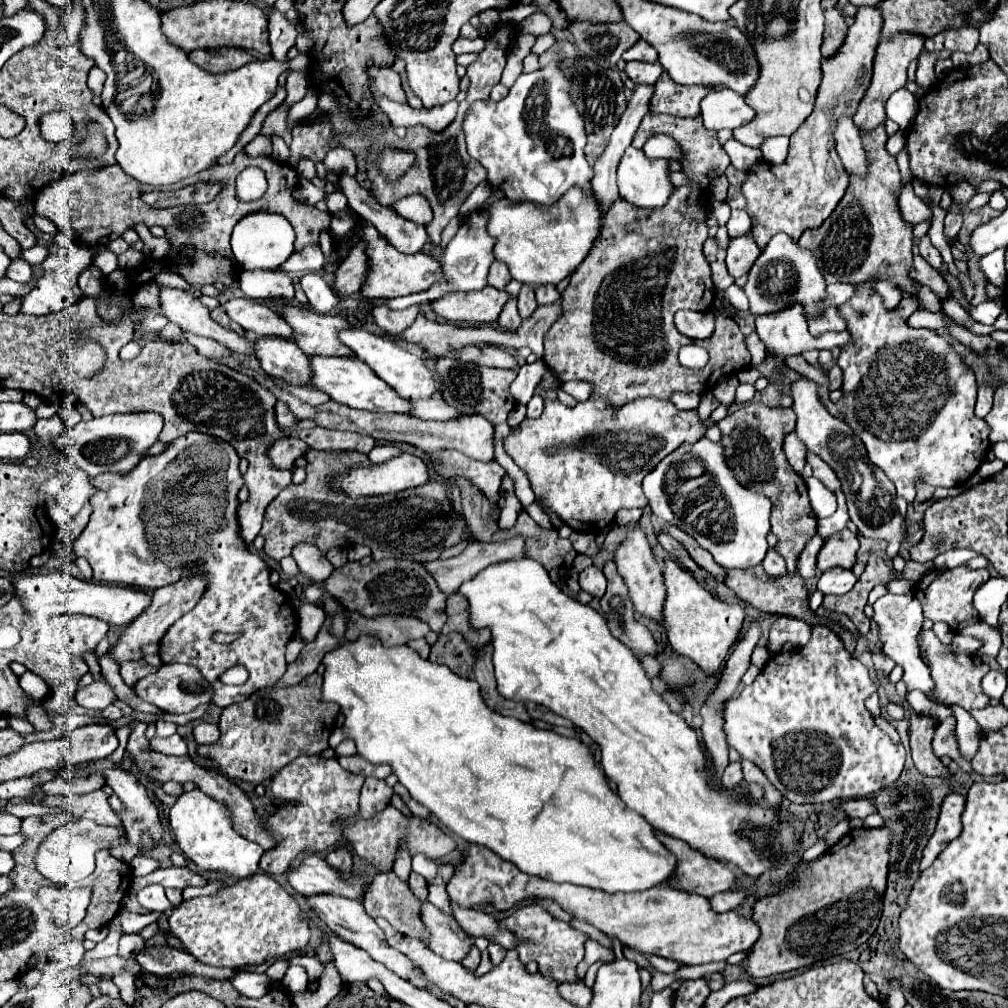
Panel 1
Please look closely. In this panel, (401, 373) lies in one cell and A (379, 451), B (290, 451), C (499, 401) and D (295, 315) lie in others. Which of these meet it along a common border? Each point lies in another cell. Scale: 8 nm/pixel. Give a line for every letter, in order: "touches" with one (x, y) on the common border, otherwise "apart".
A: apart
B: apart
C: touches (435, 379)
D: touches (343, 342)

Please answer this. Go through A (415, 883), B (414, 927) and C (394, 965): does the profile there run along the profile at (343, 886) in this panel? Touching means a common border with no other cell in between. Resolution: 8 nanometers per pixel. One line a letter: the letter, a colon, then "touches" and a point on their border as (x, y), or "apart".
A: apart
B: touches (364, 890)
C: touches (335, 894)

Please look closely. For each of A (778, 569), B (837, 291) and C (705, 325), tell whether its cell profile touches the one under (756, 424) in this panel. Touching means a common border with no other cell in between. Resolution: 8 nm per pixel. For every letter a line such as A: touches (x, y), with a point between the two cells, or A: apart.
A: touches (783, 559)
B: apart
C: apart

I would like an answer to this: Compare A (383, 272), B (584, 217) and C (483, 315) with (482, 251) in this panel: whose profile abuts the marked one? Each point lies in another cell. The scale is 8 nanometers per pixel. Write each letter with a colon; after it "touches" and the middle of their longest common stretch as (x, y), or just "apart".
A: touches (421, 291)
B: touches (490, 235)
C: touches (458, 290)

